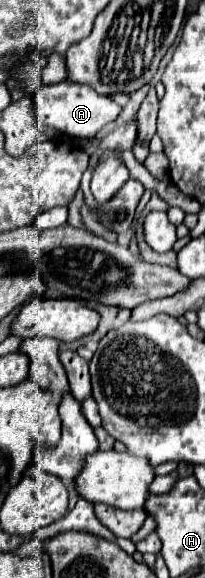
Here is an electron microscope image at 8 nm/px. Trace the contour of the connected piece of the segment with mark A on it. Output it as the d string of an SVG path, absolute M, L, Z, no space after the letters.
M70 80L38 88L32 96L32 102L34 102L36 118L42 124L56 128L56 130L60 130L68 136L74 136L74 138L94 138L96 132L100 128L104 128L108 122L112 122L122 110L108 96L96 94L88 84L76 84L76 82L70 82Z

